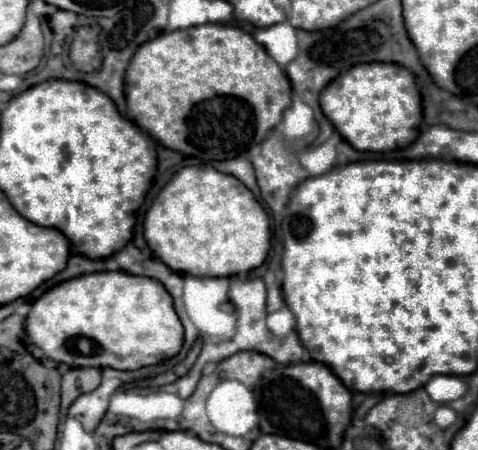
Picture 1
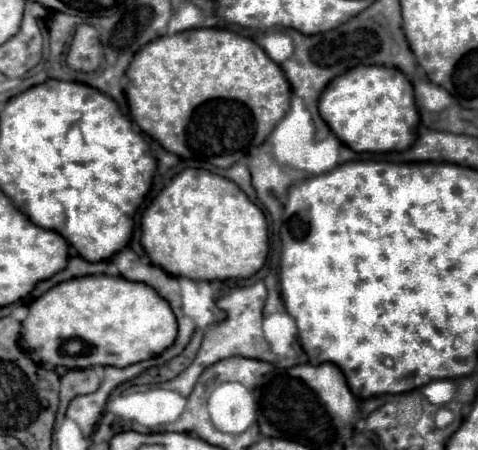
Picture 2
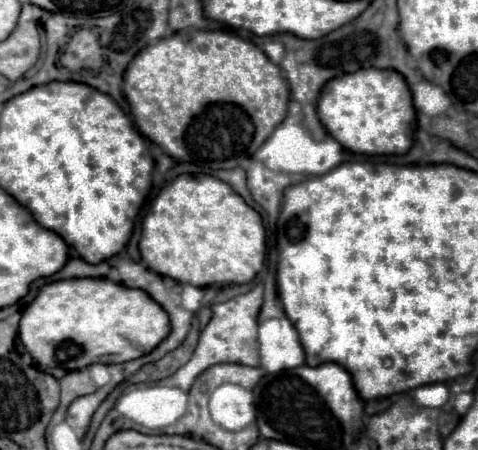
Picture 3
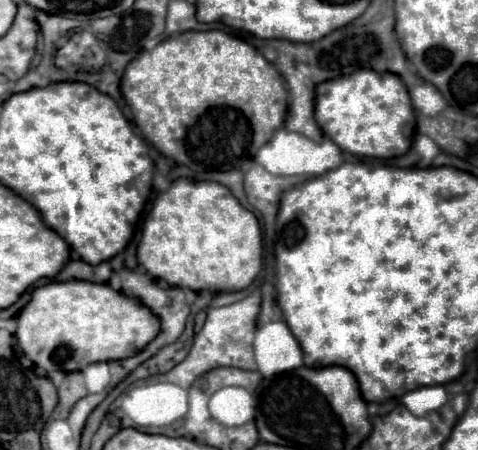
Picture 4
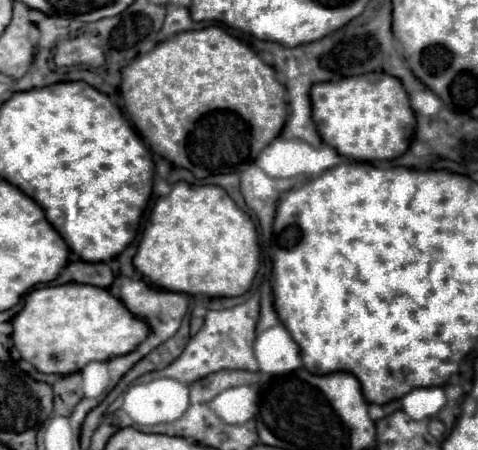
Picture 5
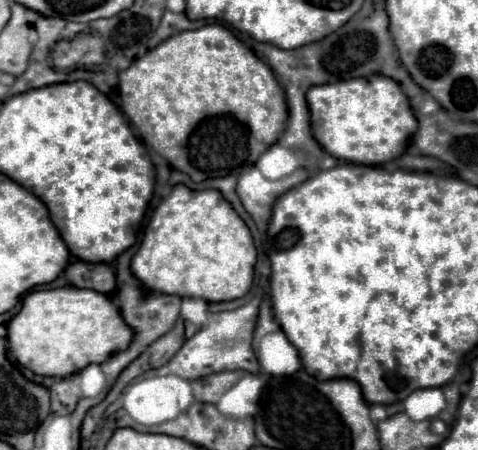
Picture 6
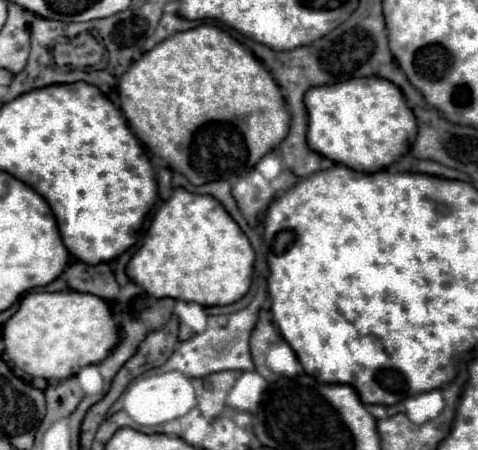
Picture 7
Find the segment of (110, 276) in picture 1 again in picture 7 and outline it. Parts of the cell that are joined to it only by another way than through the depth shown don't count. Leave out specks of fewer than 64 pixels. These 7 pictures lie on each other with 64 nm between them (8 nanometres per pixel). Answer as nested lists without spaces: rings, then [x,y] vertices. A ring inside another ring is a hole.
[[[30,292],[16,314],[2,326],[4,360],[24,370],[30,378],[64,380],[84,366],[108,356],[118,342],[118,330],[110,306],[92,294],[80,292]]]

